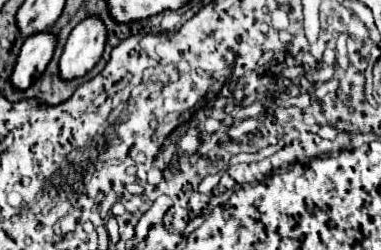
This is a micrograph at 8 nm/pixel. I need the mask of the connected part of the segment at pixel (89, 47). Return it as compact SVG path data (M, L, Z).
M87 17L71 31L65 43L63 55L59 59L59 77L63 81L71 81L87 75L101 59L103 47L105 25L95 17Z

